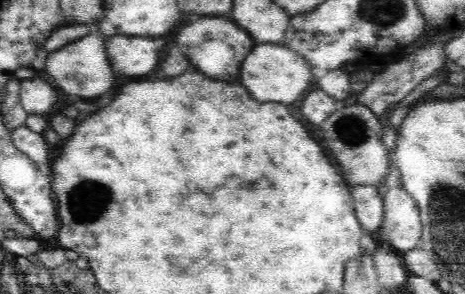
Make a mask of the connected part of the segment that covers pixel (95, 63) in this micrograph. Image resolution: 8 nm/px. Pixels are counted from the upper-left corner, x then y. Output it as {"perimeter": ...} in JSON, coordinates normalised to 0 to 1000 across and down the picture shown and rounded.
{"perimeter":[[[187,119],[131,170],[114,173],[101,201],[101,248],[118,269],[118,286],[140,316],[161,316],[174,330],[204,330],[243,296],[243,231],[226,167],[222,133],[213,119]]]}

